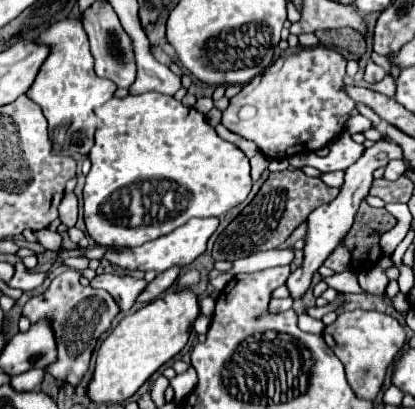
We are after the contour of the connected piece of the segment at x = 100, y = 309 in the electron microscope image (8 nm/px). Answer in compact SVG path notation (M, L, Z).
M73 269L63 271L51 281L49 289L43 295L33 297L23 309L23 315L31 323L37 323L41 319L47 319L51 323L57 341L57 359L45 367L45 373L51 373L59 381L71 383L73 387L81 383L83 375L89 369L89 361L97 347L99 337L111 327L113 317L119 313L117 303L113 301L113 297L109 297L109 293L93 287L83 287L79 279L81 279L79 271Z

